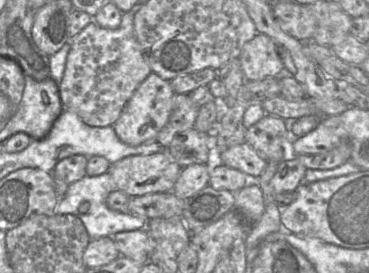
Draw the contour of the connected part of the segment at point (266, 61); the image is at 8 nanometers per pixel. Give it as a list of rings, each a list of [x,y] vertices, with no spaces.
[[[257,33],[243,46],[239,60],[246,81],[286,74],[277,44],[262,33]]]

